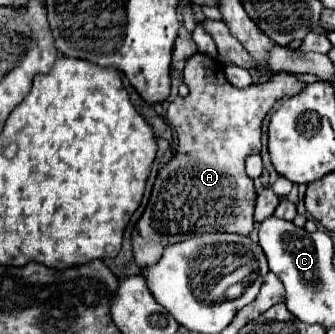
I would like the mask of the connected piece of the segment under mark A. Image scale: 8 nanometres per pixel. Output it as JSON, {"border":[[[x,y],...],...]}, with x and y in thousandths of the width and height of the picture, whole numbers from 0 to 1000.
{"border":[[[576,162],[552,186],[546,210],[546,246],[564,257],[564,287],[522,293],[499,323],[499,359],[516,371],[534,407],[534,443],[528,461],[475,509],[445,611],[397,683],[397,766],[403,784],[427,802],[463,790],[475,766],[487,760],[493,737],[546,725],[576,707],[600,707],[624,695],[696,695],[696,701],[749,701],[761,659],[755,659],[755,623],[761,623],[761,563],[755,539],[731,521],[731,479],[749,461],[779,455],[779,365],[797,347],[797,335],[815,323],[827,299],[845,287],[893,281],[916,251],[887,240],[881,222],[827,216],[809,240],[779,251],[749,251],[737,263],[707,263],[678,246],[666,222],[666,198],[648,198],[654,186],[618,162]]]}

